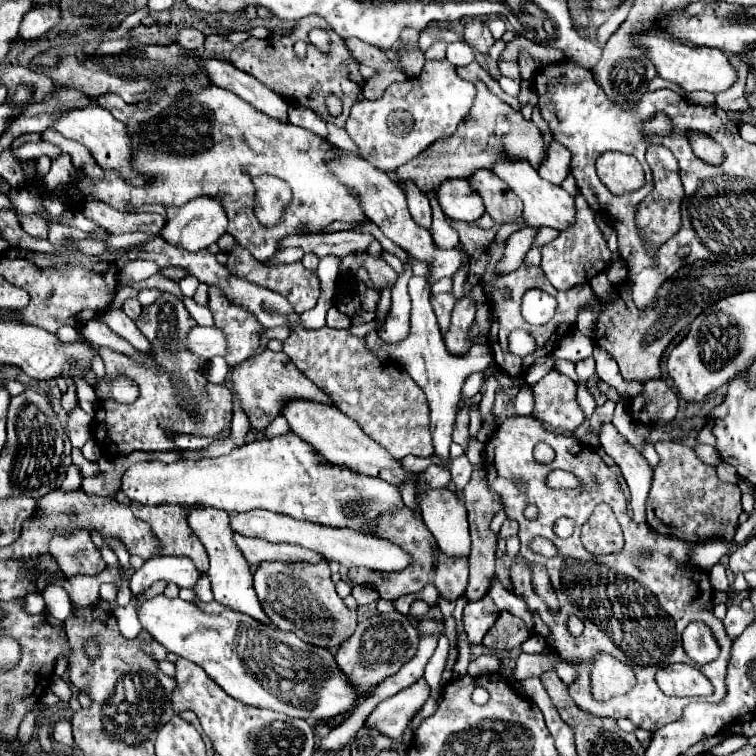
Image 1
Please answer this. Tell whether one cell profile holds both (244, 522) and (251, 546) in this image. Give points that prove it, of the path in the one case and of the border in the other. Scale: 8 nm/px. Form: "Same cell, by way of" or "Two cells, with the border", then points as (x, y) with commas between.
Two cells, with the border (234, 532), (246, 535), (247, 537), (260, 537), (273, 543), (300, 545), (301, 547), (315, 550), (317, 553), (322, 553), (326, 560)

